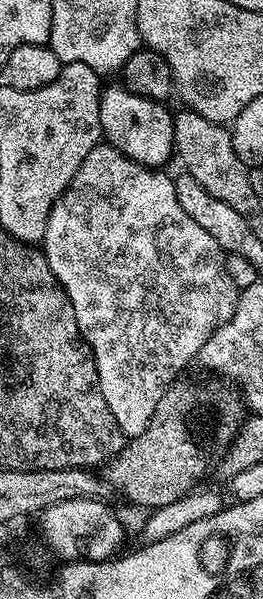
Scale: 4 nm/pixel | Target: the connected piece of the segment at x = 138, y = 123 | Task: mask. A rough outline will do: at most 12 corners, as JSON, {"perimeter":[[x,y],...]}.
{"perimeter":[[101,91],[104,141],[144,166],[174,157],[168,105]]}

